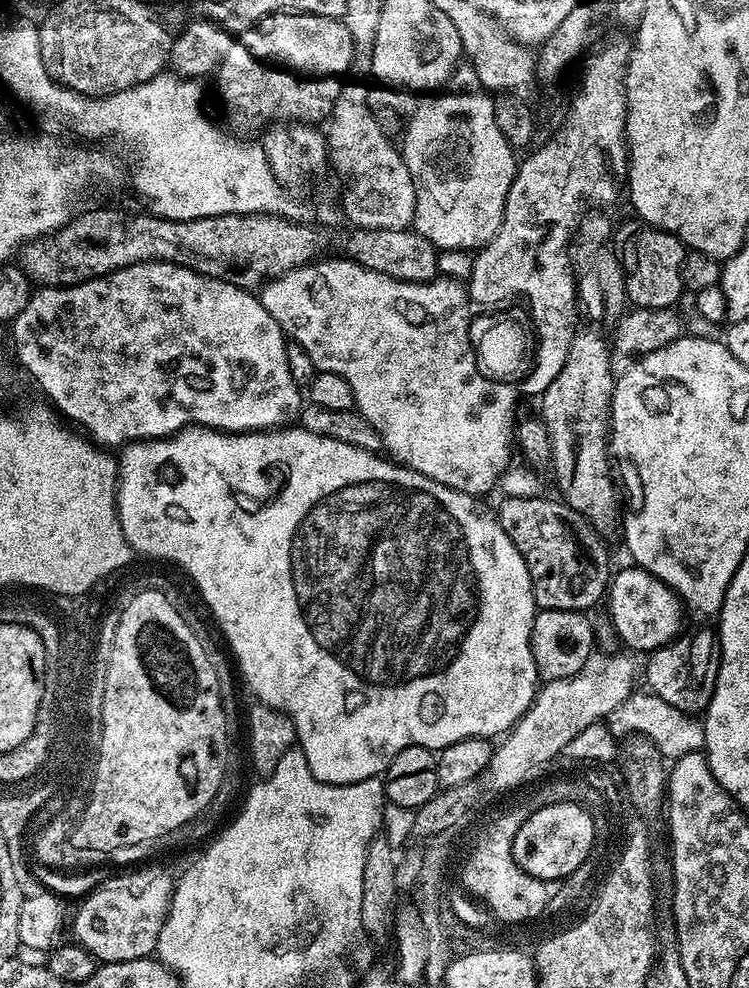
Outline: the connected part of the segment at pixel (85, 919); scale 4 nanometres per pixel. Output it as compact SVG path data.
M140 868L112 879L90 892L77 907L72 933L75 941L99 963L143 960L157 948L161 930L172 909L175 879L160 868Z

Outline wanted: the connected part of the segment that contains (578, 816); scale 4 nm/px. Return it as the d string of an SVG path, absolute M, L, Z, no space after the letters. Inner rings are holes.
M577 803L547 805L522 822L518 834L514 834L512 857L522 871L534 878L563 882L590 860L596 838L596 824L583 806Z

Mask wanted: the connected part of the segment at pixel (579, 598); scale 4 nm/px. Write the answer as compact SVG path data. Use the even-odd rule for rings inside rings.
M505 495L500 508L495 509L496 518L526 562L537 609L584 612L600 599L603 601L609 591L608 552L600 548L601 537L591 527L576 525L585 523L582 514L574 511L563 499L548 499Z

